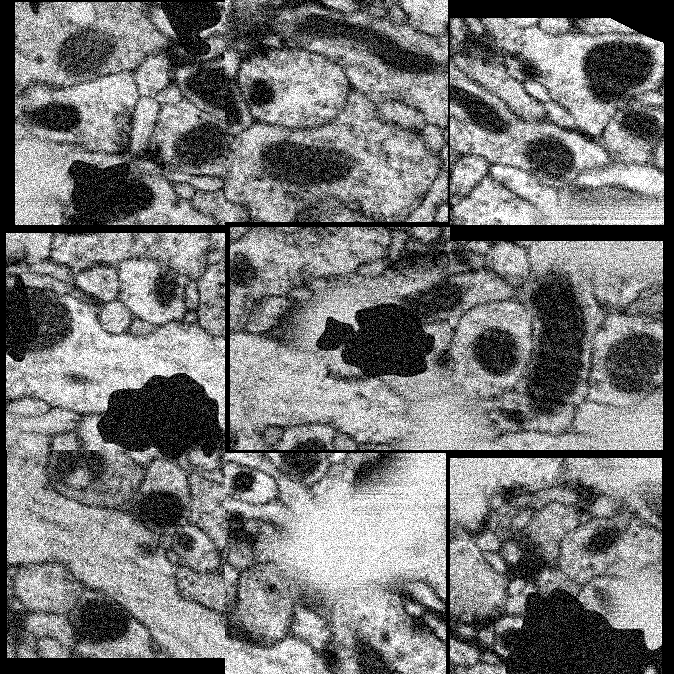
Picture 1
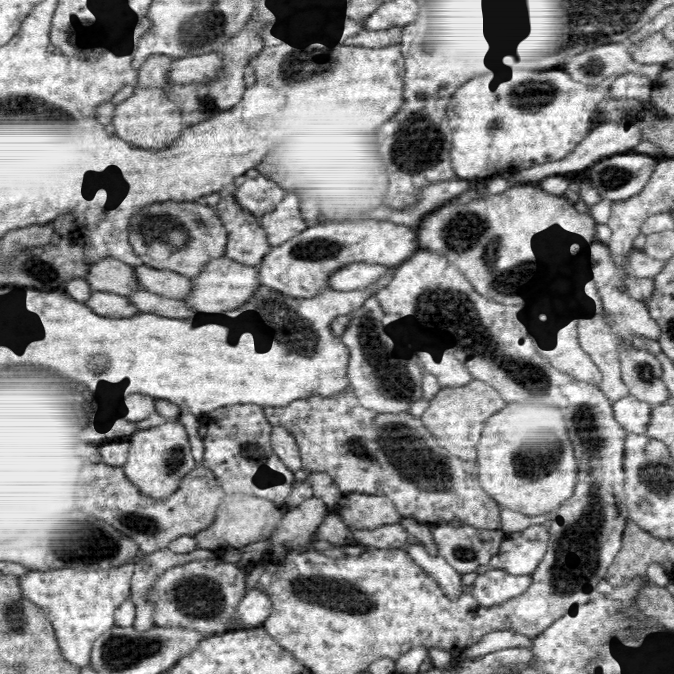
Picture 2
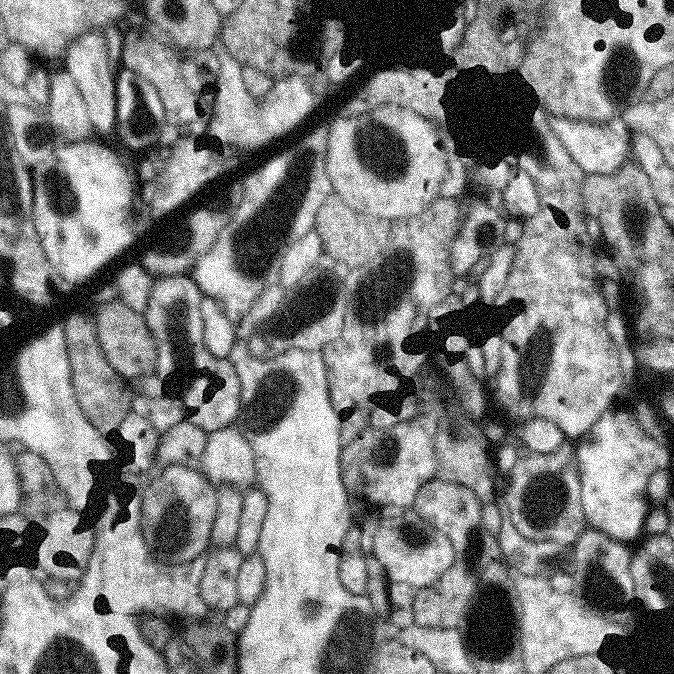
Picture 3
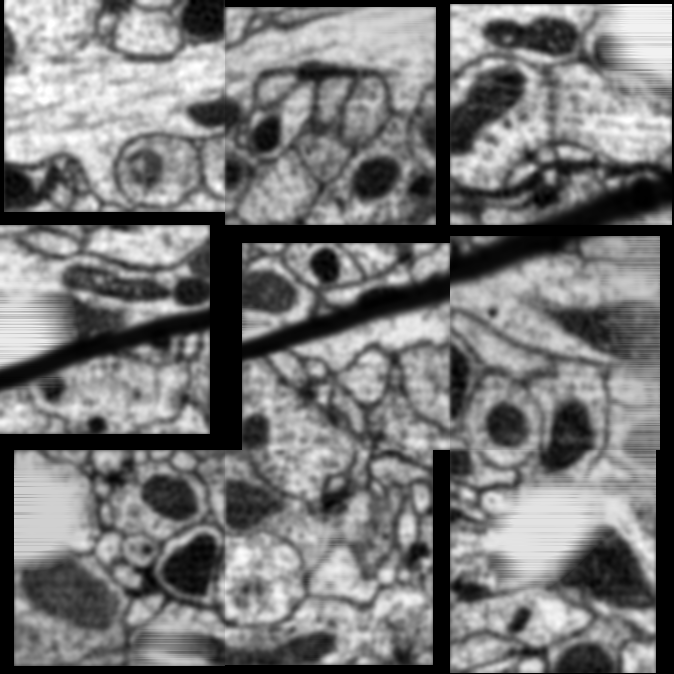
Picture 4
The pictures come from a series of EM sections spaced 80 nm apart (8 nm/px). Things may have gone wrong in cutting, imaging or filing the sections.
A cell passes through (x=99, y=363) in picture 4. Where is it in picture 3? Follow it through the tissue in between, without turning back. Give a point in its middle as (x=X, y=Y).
(x=453, y=507)

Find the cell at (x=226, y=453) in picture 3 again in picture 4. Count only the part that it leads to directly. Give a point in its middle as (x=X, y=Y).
(x=147, y=238)

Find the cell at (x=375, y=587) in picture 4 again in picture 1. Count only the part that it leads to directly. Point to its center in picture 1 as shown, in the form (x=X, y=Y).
(x=406, y=116)

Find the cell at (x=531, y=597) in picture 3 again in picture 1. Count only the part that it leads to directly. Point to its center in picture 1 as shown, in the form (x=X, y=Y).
(x=99, y=115)

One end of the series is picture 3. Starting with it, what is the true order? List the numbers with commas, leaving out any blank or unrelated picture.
3, 2, 1, 4

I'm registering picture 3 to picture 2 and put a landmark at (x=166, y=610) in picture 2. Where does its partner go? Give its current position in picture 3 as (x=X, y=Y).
(x=555, y=539)

